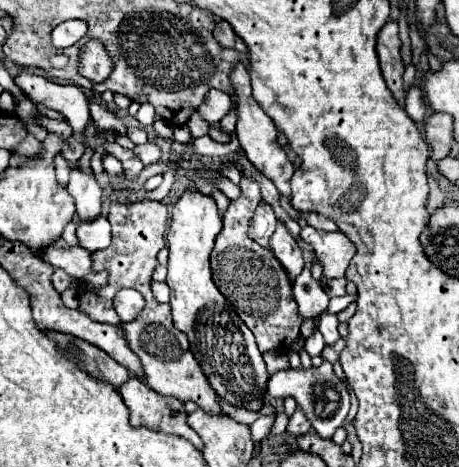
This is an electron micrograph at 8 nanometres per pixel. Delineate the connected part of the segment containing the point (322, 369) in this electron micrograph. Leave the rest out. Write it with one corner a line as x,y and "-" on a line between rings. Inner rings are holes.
324,360
318,368
308,370
286,368
274,372
266,384
266,398
288,398
288,396
296,400
302,412
306,412
306,418
310,420
312,428
322,438
332,438
336,428
342,426
350,408
350,396
346,392
346,386
340,382
340,378
336,378
336,374
332,372
332,364
328,360

